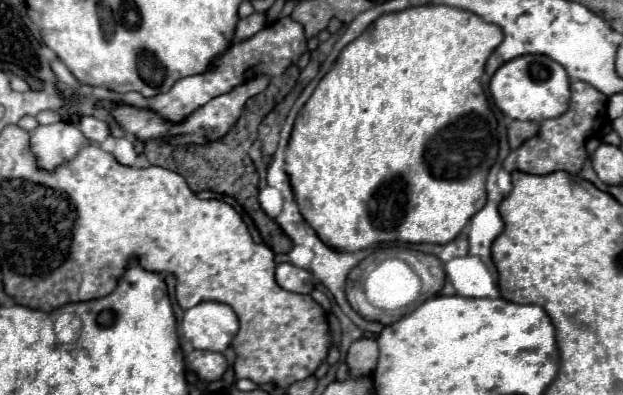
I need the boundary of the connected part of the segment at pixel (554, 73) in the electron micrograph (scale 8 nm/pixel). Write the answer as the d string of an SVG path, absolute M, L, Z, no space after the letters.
M524 55L504 63L492 77L490 93L498 109L518 121L546 121L560 117L570 103L570 79L566 69L544 55Z

